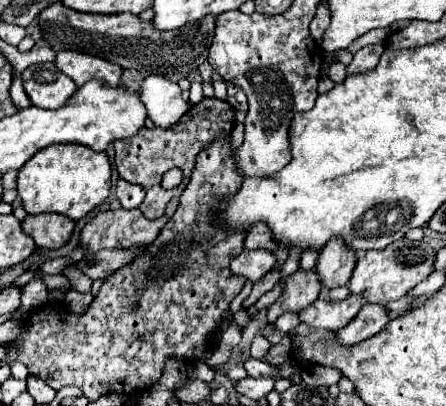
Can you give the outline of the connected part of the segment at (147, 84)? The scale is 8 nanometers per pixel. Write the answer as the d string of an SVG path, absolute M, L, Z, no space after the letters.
M161 75L145 77L141 83L141 101L145 103L151 121L161 129L177 125L191 107L189 101L183 101L179 85Z

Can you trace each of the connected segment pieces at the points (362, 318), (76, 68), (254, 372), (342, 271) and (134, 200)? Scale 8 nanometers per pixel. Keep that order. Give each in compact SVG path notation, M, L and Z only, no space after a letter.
M365 303L357 317L345 327L337 331L339 343L361 343L369 337L377 335L389 323L389 311L381 305Z
M77 51L57 53L55 65L65 75L69 75L77 83L77 87L81 87L83 83L87 83L91 79L103 79L109 85L119 85L119 79L123 73L123 69L115 63L109 63L109 61L95 57L95 55L77 53Z
M249 357L249 359L245 359L243 361L243 367L245 367L245 371L247 371L247 375L249 377L261 377L263 373L263 361L259 361L259 359L253 359L253 357Z
M333 237L333 241L329 241L325 249L321 249L317 261L317 271L321 275L323 287L335 289L347 285L355 263L357 255L353 255L353 251L345 245L345 241L341 241L341 237Z
M119 179L119 183L117 183L117 199L121 201L121 207L125 207L125 209L139 207L143 197L145 197L145 191L143 191L141 185L127 183L127 181Z

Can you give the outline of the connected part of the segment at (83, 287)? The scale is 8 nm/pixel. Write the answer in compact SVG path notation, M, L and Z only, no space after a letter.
M75 265L65 269L65 277L71 281L71 289L75 289L79 293L89 293L91 291L91 279L85 273L81 273Z

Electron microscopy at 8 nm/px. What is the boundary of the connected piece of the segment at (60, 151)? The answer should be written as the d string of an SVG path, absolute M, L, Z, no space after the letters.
M51 145L41 149L23 165L17 177L17 191L29 215L59 213L73 221L79 221L109 197L111 165L105 153L97 153L85 145Z

